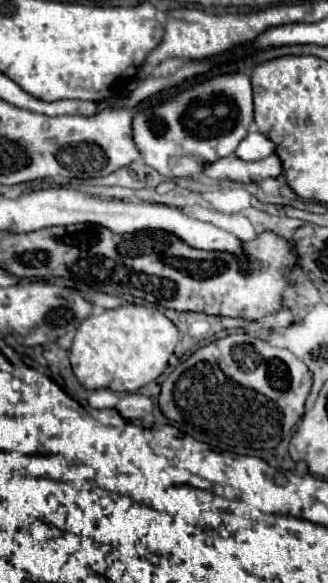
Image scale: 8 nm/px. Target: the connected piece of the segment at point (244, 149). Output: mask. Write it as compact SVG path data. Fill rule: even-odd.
M253 132L253 136L245 136L241 140L235 154L241 160L261 160L261 158L271 156L273 152L275 152L275 144L271 140L267 140L263 134Z

